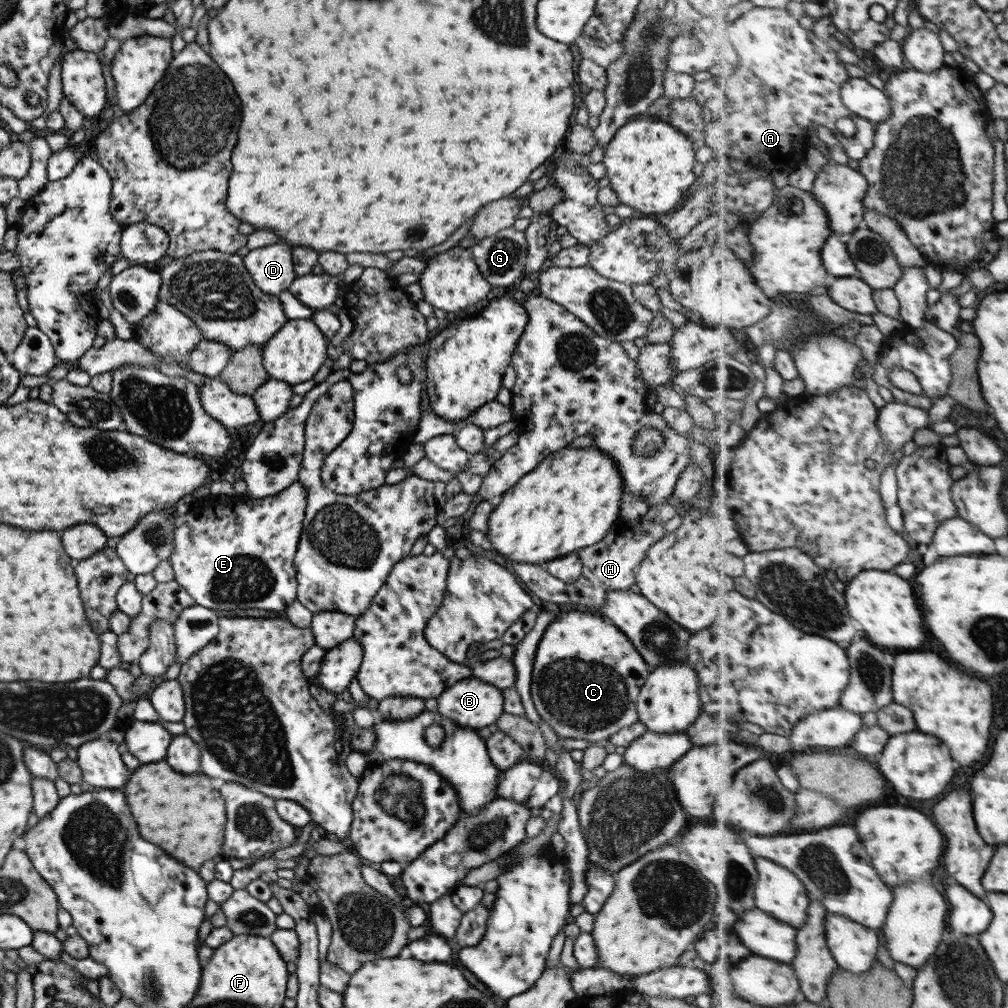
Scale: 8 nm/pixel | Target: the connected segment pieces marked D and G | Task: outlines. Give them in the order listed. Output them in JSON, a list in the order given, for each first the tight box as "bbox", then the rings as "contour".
[{"bbox":[243,244,295,296],"contour":[[[269,244],[255,248],[243,259],[255,286],[264,294],[280,296],[289,290],[295,278],[295,265],[290,244]]]},{"bbox":[470,226,527,287],"contour":[[[513,226],[484,237],[470,249],[482,277],[492,287],[508,287],[523,276],[527,240]]]}]

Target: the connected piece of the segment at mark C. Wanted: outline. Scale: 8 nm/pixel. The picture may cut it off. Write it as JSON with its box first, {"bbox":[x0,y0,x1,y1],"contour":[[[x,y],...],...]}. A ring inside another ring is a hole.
{"bbox":[531,612,650,744],"contour":[[[582,612],[560,616],[546,628],[538,643],[531,682],[535,709],[560,738],[587,740],[593,744],[605,742],[624,726],[632,726],[639,720],[636,701],[650,668],[632,642],[600,616]]]}

